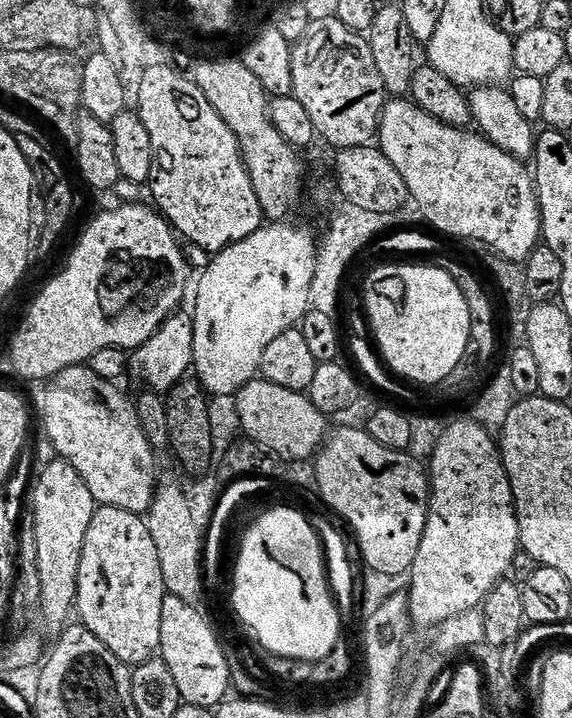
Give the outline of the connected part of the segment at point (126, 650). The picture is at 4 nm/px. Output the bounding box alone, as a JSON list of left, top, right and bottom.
[74,507,165,665]

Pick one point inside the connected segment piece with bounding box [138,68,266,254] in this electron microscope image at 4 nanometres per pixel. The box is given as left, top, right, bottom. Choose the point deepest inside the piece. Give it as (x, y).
(208, 201)

